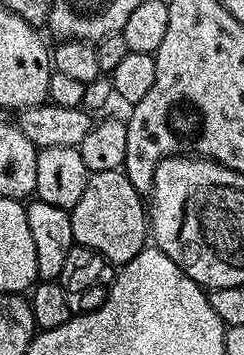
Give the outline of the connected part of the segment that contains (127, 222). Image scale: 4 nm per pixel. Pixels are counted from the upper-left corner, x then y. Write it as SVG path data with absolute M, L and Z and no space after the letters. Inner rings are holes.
M94 171L89 174L86 193L78 200L70 212L72 216L72 237L79 246L89 247L97 251L103 259L113 265L123 265L132 260L146 245L150 235L146 203L141 195L136 192L134 185L130 185L127 175L119 171Z

